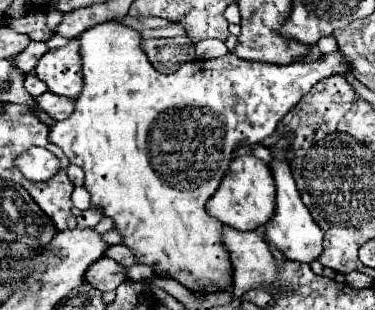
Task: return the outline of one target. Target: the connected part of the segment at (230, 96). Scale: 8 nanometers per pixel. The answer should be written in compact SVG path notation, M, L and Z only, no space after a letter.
M110 21L110 23L102 23L102 25L94 25L92 29L88 29L86 33L80 35L80 53L82 53L82 61L84 61L84 89L80 93L80 97L76 99L76 107L74 113L64 119L64 121L56 121L54 127L48 133L48 141L58 145L64 155L68 157L68 161L72 165L82 167L84 171L84 187L90 193L90 205L92 207L100 207L104 217L110 217L114 221L114 229L122 235L122 245L126 245L136 263L148 265L152 267L154 275L162 275L162 277L172 277L176 279L180 285L184 285L186 289L190 289L192 293L220 293L220 291L230 291L232 289L232 261L230 261L230 253L228 249L224 249L224 241L222 241L222 223L216 221L214 217L210 217L206 213L206 201L216 193L222 177L226 175L230 161L232 161L232 153L238 147L244 145L254 145L260 143L262 139L270 137L278 125L278 121L322 79L330 77L330 75L342 75L346 77L348 73L352 73L352 65L348 65L346 57L342 51L334 51L334 53L326 53L322 55L318 61L312 63L292 63L292 65L272 65L272 63L254 63L254 61L244 61L240 57L236 57L234 53L226 53L224 57L218 59L210 59L210 61L192 61L188 65L182 65L176 73L172 75L162 75L158 73L152 63L148 63L148 59L144 57L144 51L140 49L140 35L134 29L128 29L126 25L122 25L122 21Z

